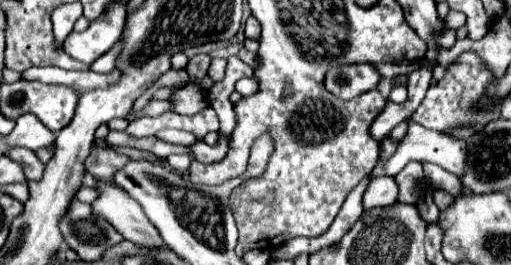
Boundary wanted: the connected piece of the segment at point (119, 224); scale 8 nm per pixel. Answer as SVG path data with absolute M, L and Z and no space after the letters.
M102 179L98 185L100 197L92 203L94 213L108 219L108 223L118 229L124 239L136 243L144 249L164 249L166 243L162 241L158 229L148 221L146 213L142 211L140 203L134 201L122 189L110 185L112 179Z

